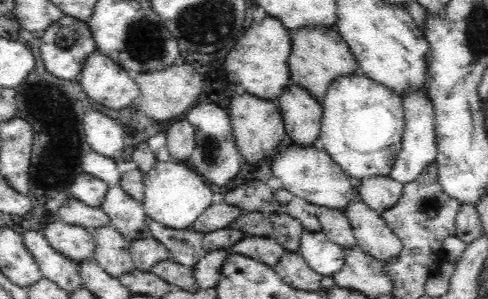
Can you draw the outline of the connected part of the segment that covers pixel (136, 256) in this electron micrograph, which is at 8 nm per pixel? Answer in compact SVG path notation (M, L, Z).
M155 237L133 240L129 244L135 268L141 272L151 272L158 262L169 260L169 249Z

